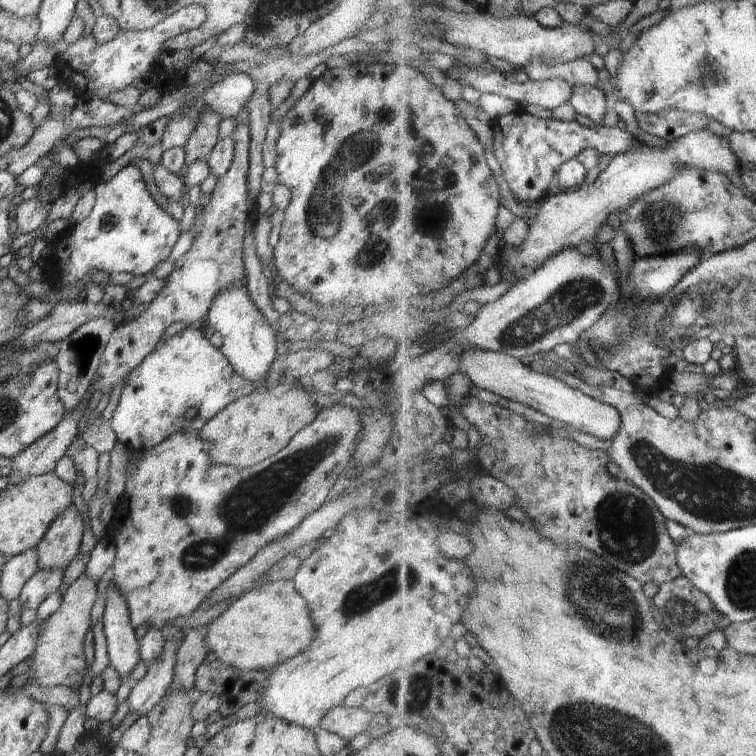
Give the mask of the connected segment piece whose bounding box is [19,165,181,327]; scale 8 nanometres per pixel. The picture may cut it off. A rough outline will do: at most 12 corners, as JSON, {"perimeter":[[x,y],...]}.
{"perimeter":[[138,167],[94,185],[88,218],[57,235],[60,284],[32,297],[24,327],[86,301],[92,269],[145,276],[180,225]]}

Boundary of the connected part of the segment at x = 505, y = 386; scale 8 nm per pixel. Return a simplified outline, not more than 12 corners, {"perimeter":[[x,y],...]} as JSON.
{"perimeter":[[468,349],[461,370],[481,389],[601,440],[623,414],[515,356]]}

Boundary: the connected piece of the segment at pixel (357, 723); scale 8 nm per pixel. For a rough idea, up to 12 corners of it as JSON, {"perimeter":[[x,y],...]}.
{"perimeter":[[340,704],[319,727],[350,741],[367,729],[374,714]]}

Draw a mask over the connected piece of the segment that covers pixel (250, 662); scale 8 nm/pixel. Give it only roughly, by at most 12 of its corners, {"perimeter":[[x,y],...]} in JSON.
{"perimeter":[[293,581],[250,589],[209,624],[223,663],[273,667],[316,627]]}

